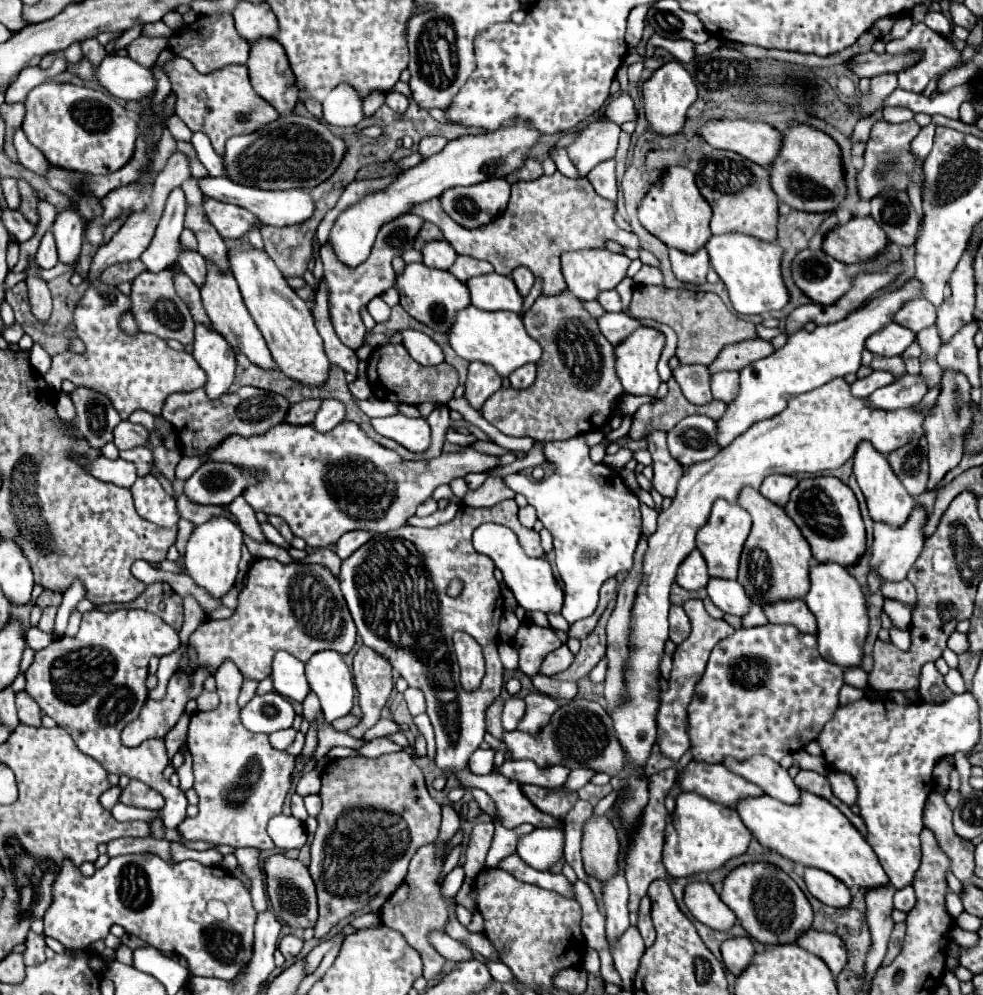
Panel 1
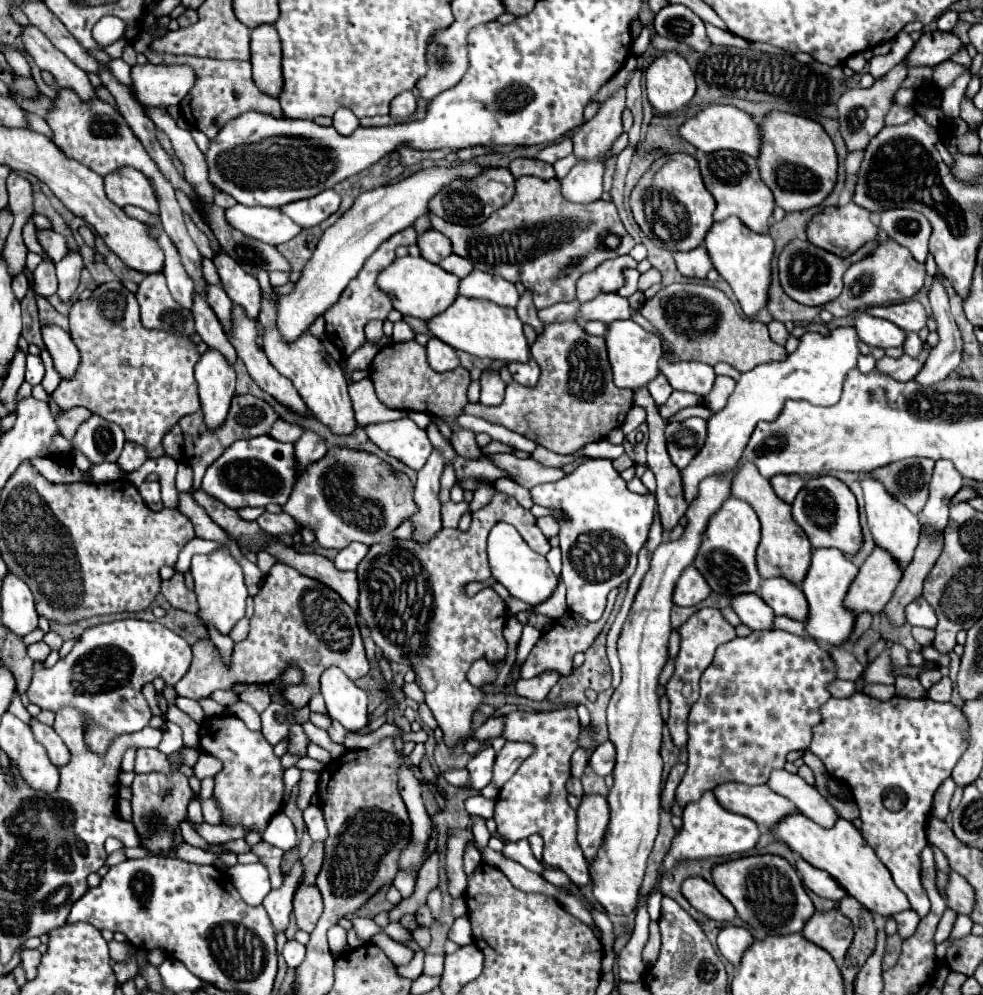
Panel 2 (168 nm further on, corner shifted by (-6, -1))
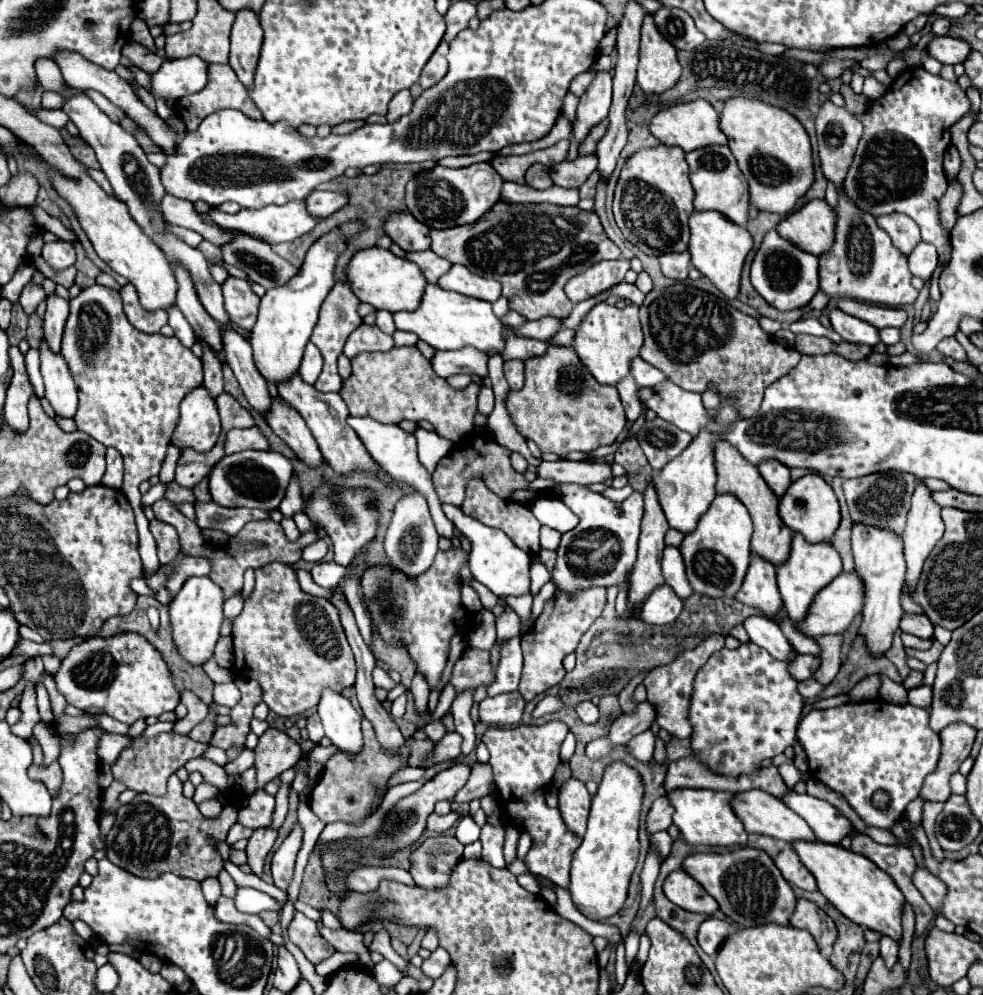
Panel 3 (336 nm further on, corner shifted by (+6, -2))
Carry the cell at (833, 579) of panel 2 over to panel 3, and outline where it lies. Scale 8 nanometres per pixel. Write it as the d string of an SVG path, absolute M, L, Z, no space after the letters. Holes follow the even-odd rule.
M794 535L790 557L776 571L778 571L776 573L778 587L780 587L780 593L784 599L784 609L794 623L800 623L802 619L806 619L816 593L820 593L832 579L836 579L842 573L842 561L840 561L838 551L830 543L814 543L812 545L802 535Z

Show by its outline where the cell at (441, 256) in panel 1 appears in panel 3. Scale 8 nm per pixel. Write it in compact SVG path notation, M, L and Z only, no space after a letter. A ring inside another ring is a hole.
M408 211L406 213L396 213L388 219L386 223L386 233L388 237L394 239L396 245L400 245L406 253L412 251L426 251L430 249L430 235L428 227L414 219Z

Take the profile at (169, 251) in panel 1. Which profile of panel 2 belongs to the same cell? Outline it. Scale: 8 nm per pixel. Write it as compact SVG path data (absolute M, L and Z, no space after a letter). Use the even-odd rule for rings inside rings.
M160 234L158 238L164 254L166 254L166 264L164 264L164 276L168 280L168 290L172 294L172 298L184 306L186 310L192 310L192 302L194 302L194 282L188 278L182 262L180 262L180 256L178 256L178 250L176 246L172 244L172 240L168 238L168 234Z

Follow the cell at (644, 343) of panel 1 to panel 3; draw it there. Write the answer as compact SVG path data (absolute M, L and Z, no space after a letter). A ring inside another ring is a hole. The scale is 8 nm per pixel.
M598 303L596 307L590 309L590 313L576 329L576 339L572 345L576 347L576 353L580 355L588 371L596 375L598 383L616 385L630 373L630 363L634 357L638 357L642 343L644 343L644 333L640 327L638 306L630 303L624 309L618 309L608 303Z

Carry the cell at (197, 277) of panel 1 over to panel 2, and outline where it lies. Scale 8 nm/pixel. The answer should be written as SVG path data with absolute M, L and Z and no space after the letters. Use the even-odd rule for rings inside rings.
M210 284L208 286L208 294L206 294L206 300L210 304L210 308L214 310L214 314L218 316L218 320L222 322L224 330L232 330L232 300L228 298L228 294L222 290L222 286L214 286Z

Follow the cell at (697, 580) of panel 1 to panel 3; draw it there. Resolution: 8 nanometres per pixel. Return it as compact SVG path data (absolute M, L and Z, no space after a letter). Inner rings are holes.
M664 583L664 585L658 585L644 601L640 617L642 621L652 625L664 625L674 621L680 615L682 607L684 607L684 601L672 591L668 583Z

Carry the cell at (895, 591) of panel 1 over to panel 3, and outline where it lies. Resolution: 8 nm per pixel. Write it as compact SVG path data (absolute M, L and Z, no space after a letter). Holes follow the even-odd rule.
M904 613L902 615L900 629L904 633L912 633L912 635L924 637L924 639L932 639L932 633L934 633L934 627L932 627L930 619L926 615L914 615L914 613Z

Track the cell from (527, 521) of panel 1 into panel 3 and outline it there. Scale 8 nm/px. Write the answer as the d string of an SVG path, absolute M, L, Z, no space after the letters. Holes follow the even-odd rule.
M542 527L542 529L540 529L540 545L542 545L544 549L556 551L558 543L560 543L560 533L558 533L556 529L550 529L550 527Z

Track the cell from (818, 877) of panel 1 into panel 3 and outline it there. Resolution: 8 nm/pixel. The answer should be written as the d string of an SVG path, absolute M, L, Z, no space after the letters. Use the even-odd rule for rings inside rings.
M786 845L780 851L780 855L774 859L774 863L782 871L782 875L784 875L784 879L788 883L792 883L792 885L796 885L796 887L800 887L804 891L818 891L814 875L800 863L798 855L794 853L794 849L790 845Z

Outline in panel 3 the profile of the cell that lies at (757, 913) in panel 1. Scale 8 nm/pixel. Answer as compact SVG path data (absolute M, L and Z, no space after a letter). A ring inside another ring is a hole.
M738 849L730 853L694 853L686 857L684 871L694 877L706 893L710 893L718 905L720 911L730 917L740 927L758 927L764 923L778 923L778 925L790 925L790 917L796 909L796 897L790 887L790 883L782 877L780 869L774 865L774 861L760 849Z

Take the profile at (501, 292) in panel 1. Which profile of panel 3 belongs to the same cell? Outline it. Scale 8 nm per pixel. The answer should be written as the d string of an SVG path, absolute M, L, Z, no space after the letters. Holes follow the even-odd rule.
M454 265L448 275L442 275L438 285L448 291L456 291L468 297L484 299L494 303L502 295L502 285L494 279L484 279L480 275L470 273L464 265Z

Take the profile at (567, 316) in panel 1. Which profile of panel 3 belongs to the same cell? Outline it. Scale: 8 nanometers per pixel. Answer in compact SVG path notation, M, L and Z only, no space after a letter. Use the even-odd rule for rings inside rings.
M548 343L548 351L544 355L530 357L526 365L528 369L524 387L520 391L508 391L504 399L510 419L524 439L532 439L542 453L556 453L556 455L568 455L572 451L592 451L600 445L612 445L616 441L618 433L624 429L626 423L620 395L616 387L604 387L594 379L594 375L584 367L572 345L564 347Z

